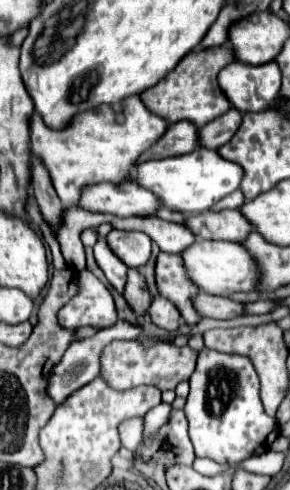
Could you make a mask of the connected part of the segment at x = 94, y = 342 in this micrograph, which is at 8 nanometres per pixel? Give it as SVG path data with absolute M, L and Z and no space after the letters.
M118 319L116 325L112 325L112 327L108 327L108 329L102 329L100 333L96 333L96 335L84 339L84 341L74 343L74 345L70 347L70 351L64 353L62 363L56 365L56 367L52 369L52 373L50 373L50 385L48 385L50 395L56 399L56 403L64 403L74 391L78 391L80 387L84 387L86 383L90 383L90 381L94 381L94 379L98 377L98 373L100 373L98 353L101 353L105 345L115 339L140 339L142 333L144 333L144 329L142 329L140 325L134 325L134 323L128 323Z

